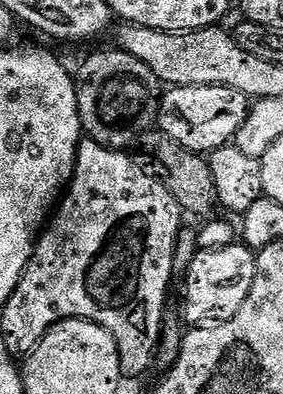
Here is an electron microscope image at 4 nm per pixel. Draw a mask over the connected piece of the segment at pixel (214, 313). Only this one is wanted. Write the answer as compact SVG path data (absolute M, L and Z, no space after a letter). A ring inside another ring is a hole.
M241 241L230 243L224 248L199 249L184 273L187 324L205 327L232 321L232 317L240 313L240 305L244 305L244 300L248 298L257 268L255 252Z

